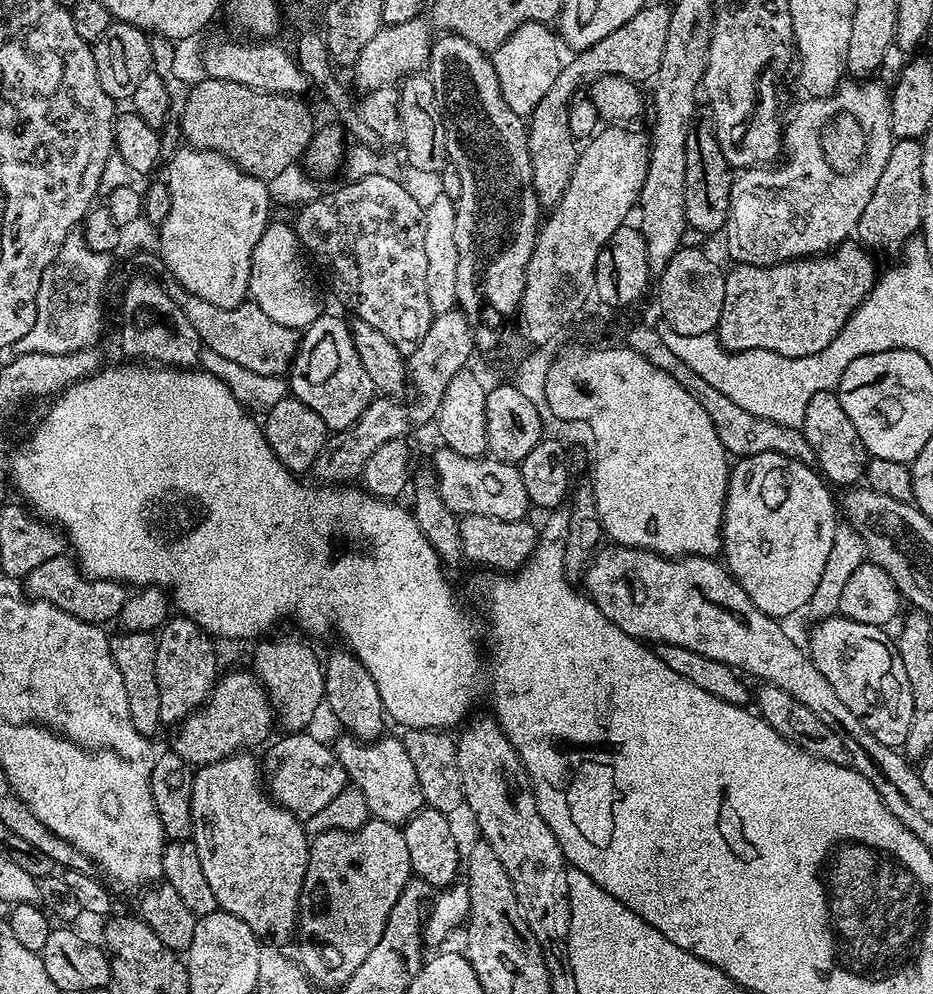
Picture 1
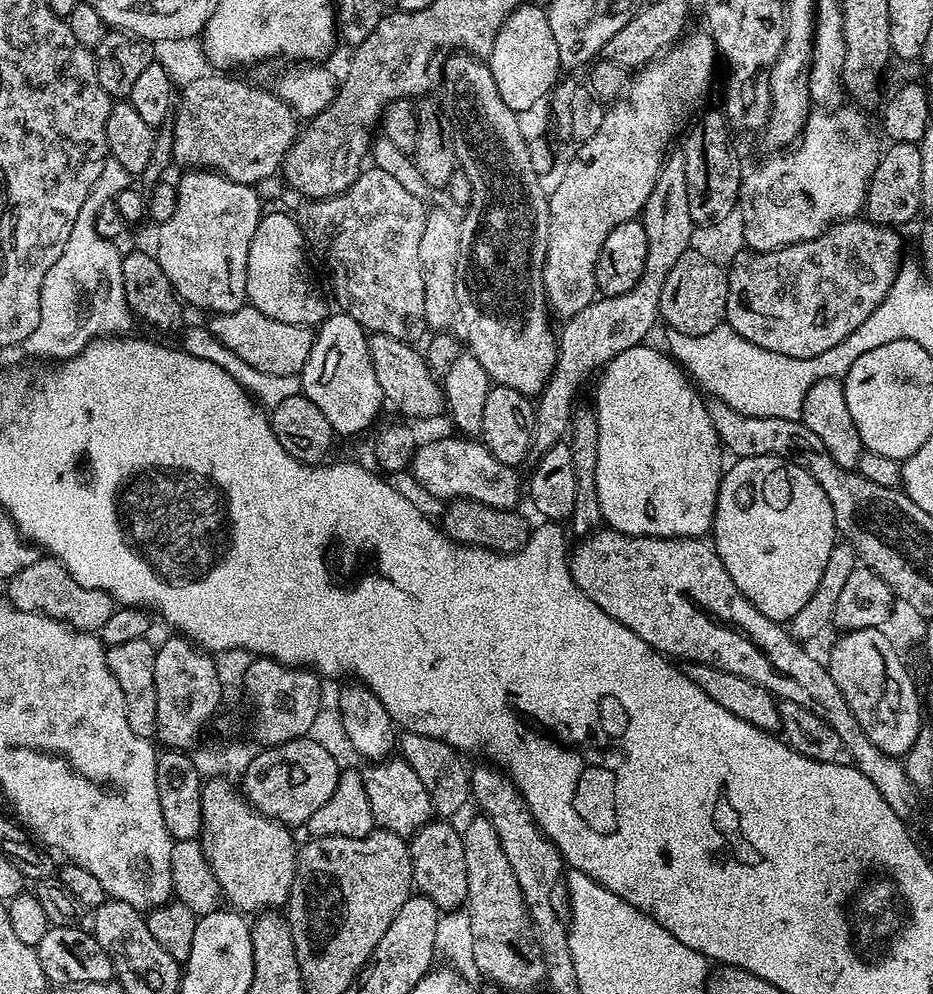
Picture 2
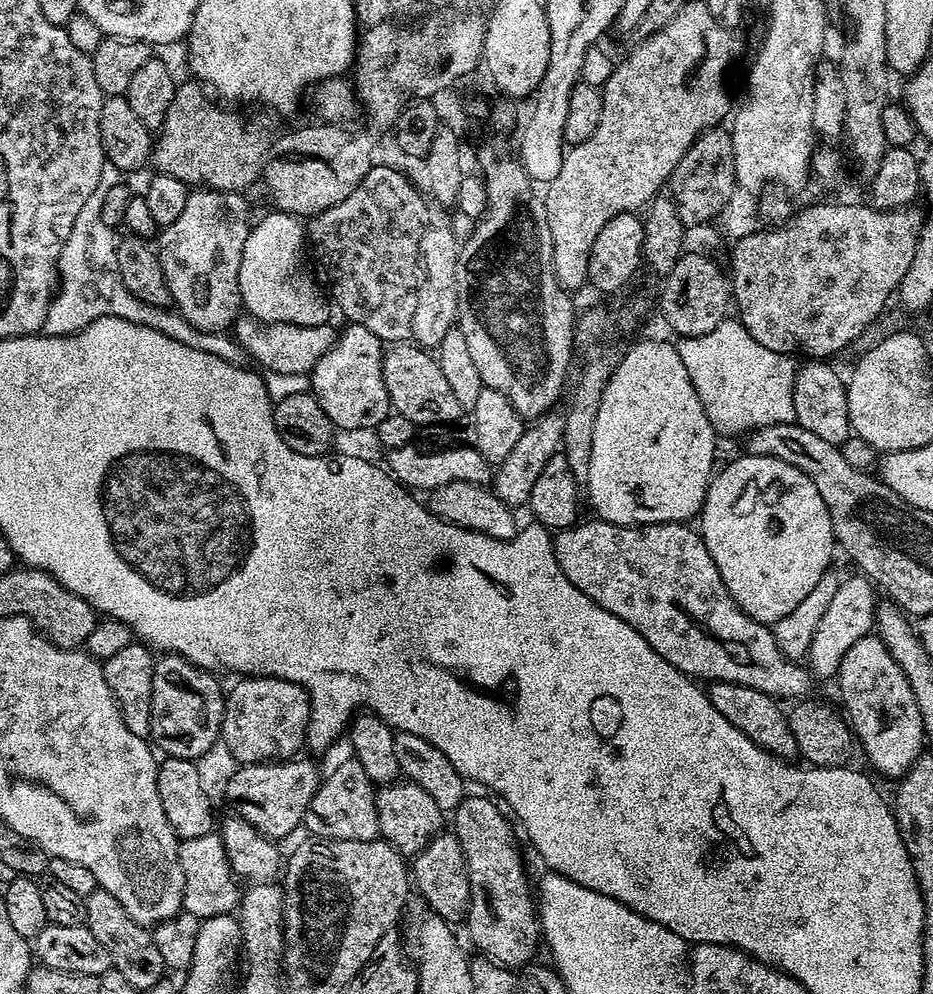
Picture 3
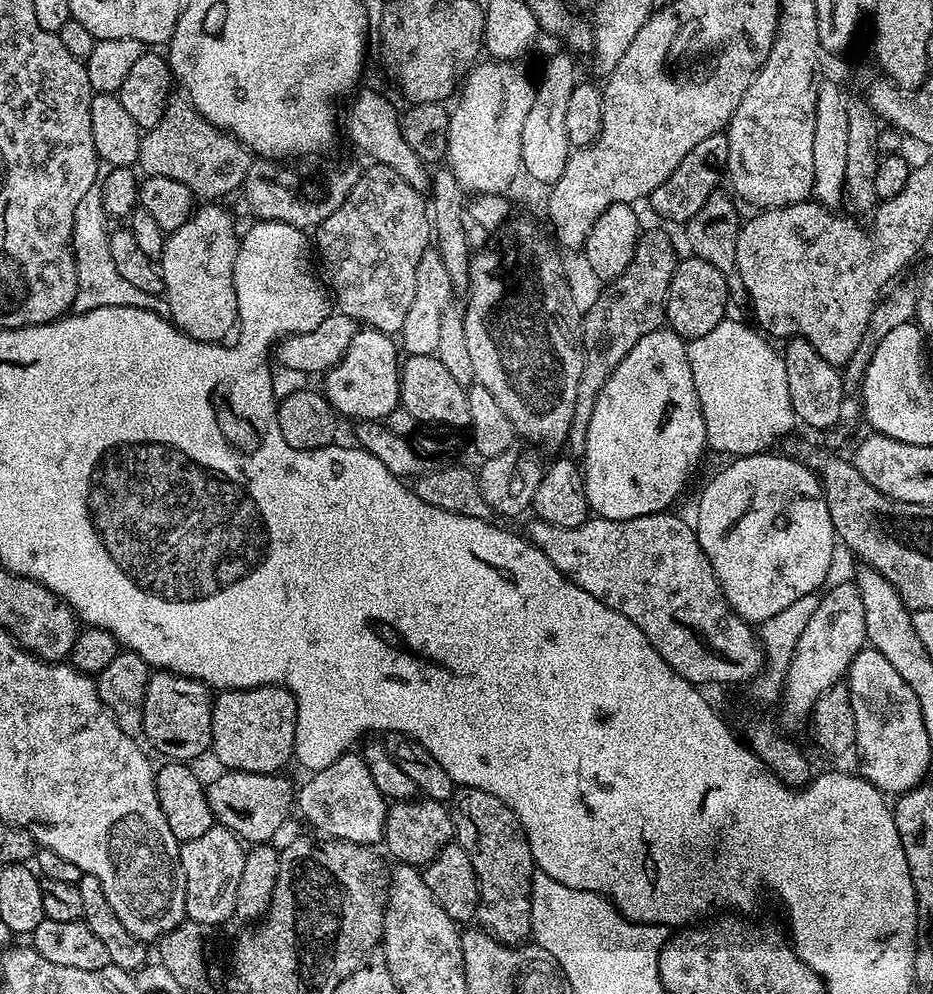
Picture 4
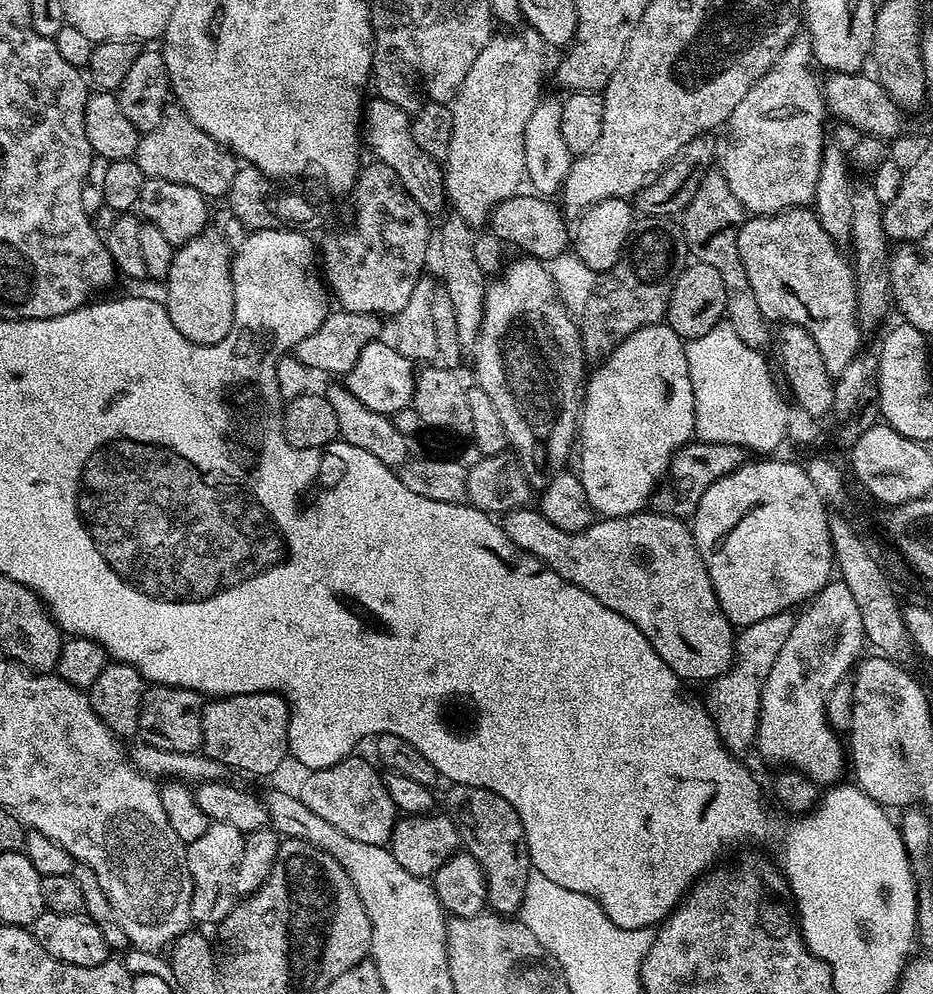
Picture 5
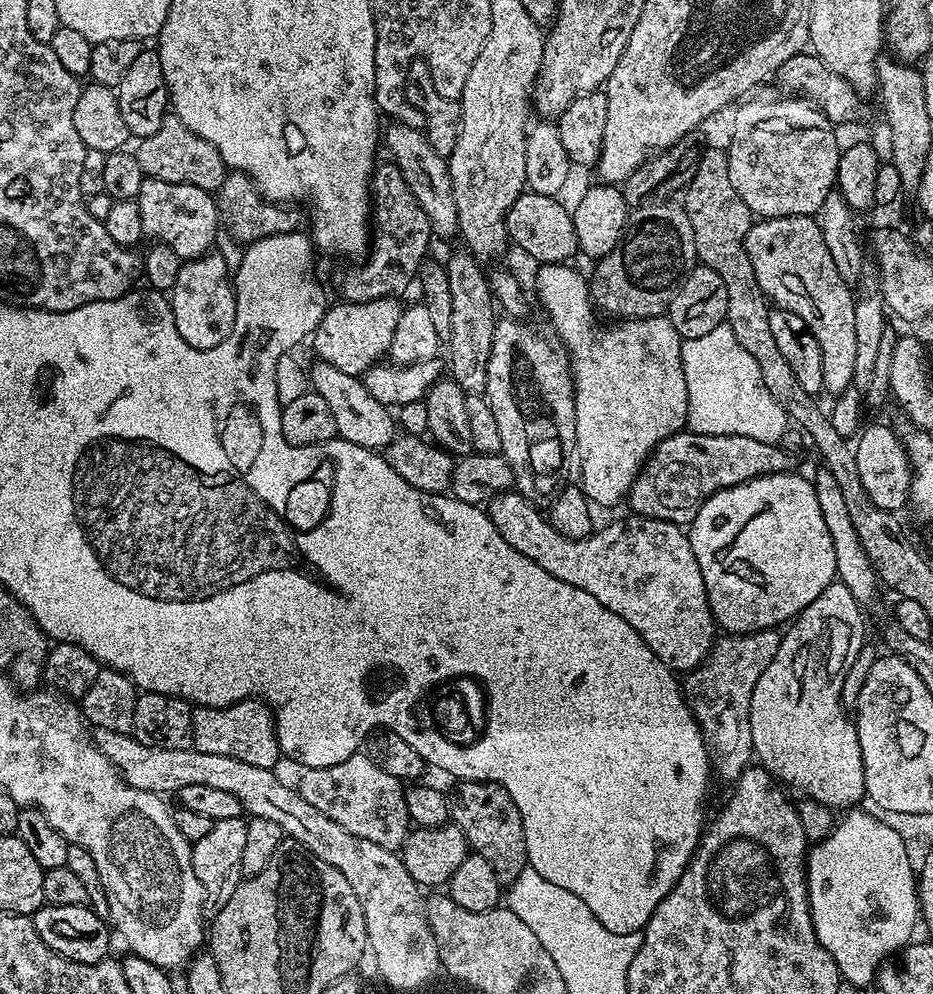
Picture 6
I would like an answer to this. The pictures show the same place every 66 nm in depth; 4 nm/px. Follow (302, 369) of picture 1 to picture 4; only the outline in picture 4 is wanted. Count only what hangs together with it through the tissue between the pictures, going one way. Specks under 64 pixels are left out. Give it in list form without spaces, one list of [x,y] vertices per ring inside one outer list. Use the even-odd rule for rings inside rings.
[[[361,327],[354,336],[354,342],[346,350],[346,354],[323,377],[322,391],[324,397],[331,402],[341,417],[349,416],[352,422],[380,422],[390,410],[400,407],[400,366],[401,357],[396,357],[398,344],[389,333],[379,332],[373,328]]]

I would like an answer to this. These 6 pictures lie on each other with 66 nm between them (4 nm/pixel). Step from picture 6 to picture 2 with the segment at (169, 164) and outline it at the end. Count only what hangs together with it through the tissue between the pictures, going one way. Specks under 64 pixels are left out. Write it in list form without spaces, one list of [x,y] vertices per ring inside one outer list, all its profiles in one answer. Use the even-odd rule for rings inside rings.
[[[207,74],[202,78],[197,78],[194,82],[181,87],[178,92],[178,103],[174,108],[174,148],[173,158],[177,165],[185,164],[183,167],[188,170],[211,170],[219,172],[220,175],[230,178],[234,182],[242,182],[243,184],[251,184],[255,186],[264,178],[270,178],[277,175],[281,171],[284,163],[284,156],[290,150],[290,146],[296,140],[298,135],[298,120],[291,108],[273,94],[267,87],[251,88],[248,84],[243,84],[240,80],[231,80],[228,74]]]

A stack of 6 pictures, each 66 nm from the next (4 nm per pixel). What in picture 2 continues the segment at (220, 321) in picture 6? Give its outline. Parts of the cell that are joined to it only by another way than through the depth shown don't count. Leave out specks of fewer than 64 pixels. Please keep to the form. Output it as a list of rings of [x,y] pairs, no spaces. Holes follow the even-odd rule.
[[[188,170],[174,187],[178,194],[178,206],[174,206],[174,214],[165,224],[159,225],[160,233],[156,236],[154,255],[162,266],[166,278],[174,286],[176,295],[185,305],[193,304],[207,314],[233,312],[245,307],[246,294],[246,258],[250,254],[250,242],[254,238],[254,230],[258,230],[258,222],[262,215],[262,201],[255,187],[251,184],[234,182],[230,178],[211,170]]]

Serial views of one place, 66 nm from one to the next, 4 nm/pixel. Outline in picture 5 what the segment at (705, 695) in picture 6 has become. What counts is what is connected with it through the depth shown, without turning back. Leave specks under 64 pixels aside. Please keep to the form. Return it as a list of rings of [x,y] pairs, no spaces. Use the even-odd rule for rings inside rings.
[[[791,611],[770,614],[770,618],[762,618],[762,622],[743,625],[736,637],[736,658],[732,667],[707,685],[706,707],[712,714],[720,741],[733,753],[744,754],[740,752],[755,745],[762,692],[774,660],[782,654],[782,646],[786,646],[786,638],[790,638],[790,630],[794,630],[795,625],[796,616]]]

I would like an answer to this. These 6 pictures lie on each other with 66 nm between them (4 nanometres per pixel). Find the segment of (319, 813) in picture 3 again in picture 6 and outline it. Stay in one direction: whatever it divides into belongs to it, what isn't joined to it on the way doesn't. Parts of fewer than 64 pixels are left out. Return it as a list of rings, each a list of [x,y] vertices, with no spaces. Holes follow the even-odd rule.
[[[357,754],[338,762],[338,766],[318,766],[301,771],[298,791],[314,810],[322,810],[330,822],[338,822],[342,830],[350,830],[357,838],[366,838],[377,846],[399,850],[410,831],[406,810],[406,788],[398,778],[386,774],[367,756]]]

